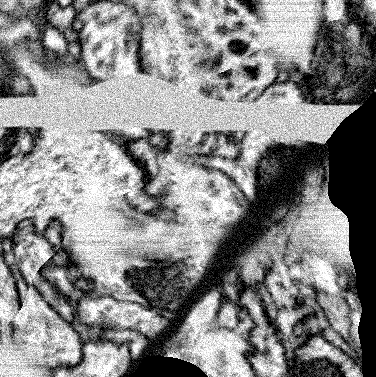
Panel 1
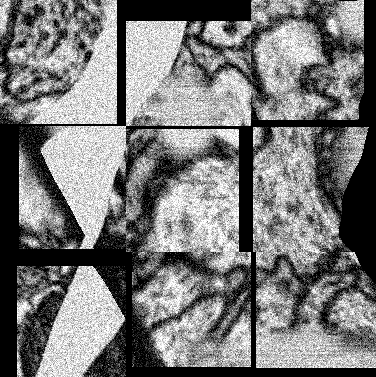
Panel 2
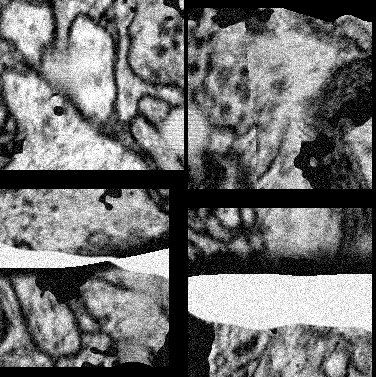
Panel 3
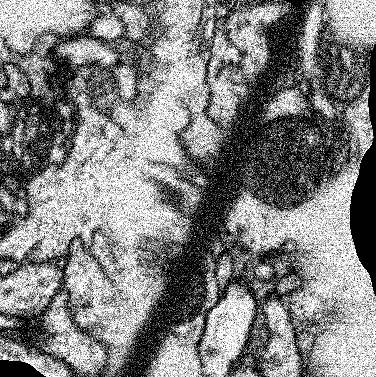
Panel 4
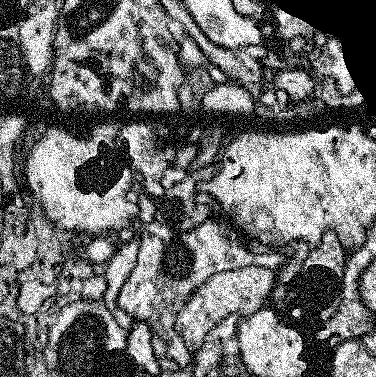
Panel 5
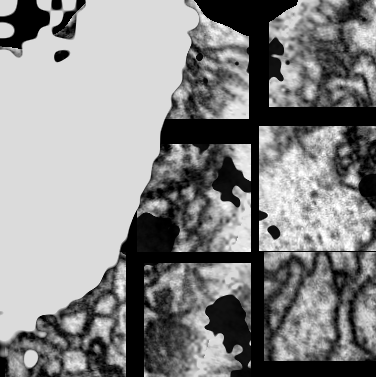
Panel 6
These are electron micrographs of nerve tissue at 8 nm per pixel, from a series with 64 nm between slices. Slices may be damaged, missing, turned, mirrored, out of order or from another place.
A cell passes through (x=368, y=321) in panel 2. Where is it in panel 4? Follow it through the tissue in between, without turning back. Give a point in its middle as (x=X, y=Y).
(x=24, y=292)

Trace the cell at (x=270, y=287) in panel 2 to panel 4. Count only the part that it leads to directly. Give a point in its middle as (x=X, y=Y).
(x=101, y=313)

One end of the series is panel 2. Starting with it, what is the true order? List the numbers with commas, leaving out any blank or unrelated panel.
2, 3, 5, 6, 1, 4

